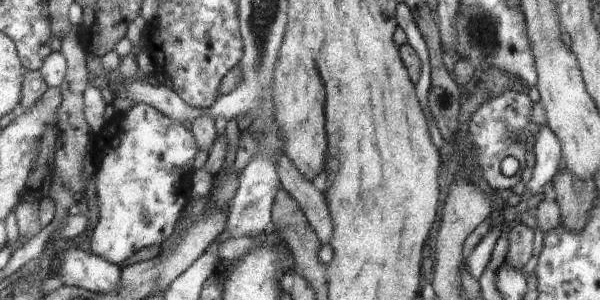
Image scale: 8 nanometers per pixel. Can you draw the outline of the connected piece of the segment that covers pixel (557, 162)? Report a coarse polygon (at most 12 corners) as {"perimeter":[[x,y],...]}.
{"perimeter":[[547,125],[534,132],[536,162],[527,188],[536,201],[563,163],[560,140]]}

